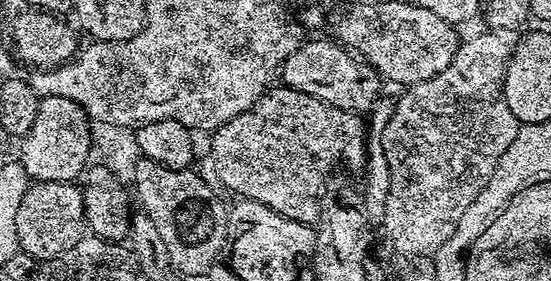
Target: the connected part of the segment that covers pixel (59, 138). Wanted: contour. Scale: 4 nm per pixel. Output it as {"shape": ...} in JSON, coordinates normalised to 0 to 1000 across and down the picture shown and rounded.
{"shape":[[[127,345],[74,349],[69,416],[62,416],[54,473],[47,473],[34,498],[33,569],[45,594],[54,637],[69,651],[83,644],[129,651],[143,641],[143,623],[149,616],[152,623],[162,591],[167,448],[160,406],[149,388],[149,374],[142,374],[142,359],[127,359]]]}

